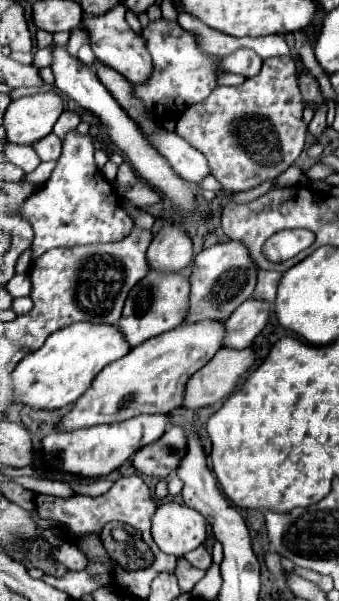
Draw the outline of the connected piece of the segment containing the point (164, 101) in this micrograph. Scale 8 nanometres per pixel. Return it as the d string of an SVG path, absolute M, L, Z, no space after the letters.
M163 18L157 22L149 22L149 26L141 30L141 36L147 40L147 48L153 56L155 70L153 70L153 78L147 84L143 86L133 84L133 92L137 98L145 102L145 106L159 120L179 118L185 112L185 106L205 100L211 94L211 90L217 86L217 76L215 76L217 70L235 72L245 78L251 78L261 70L261 56L257 56L253 50L243 48L225 58L211 56L199 50L195 36L185 32L177 22L167 22Z

